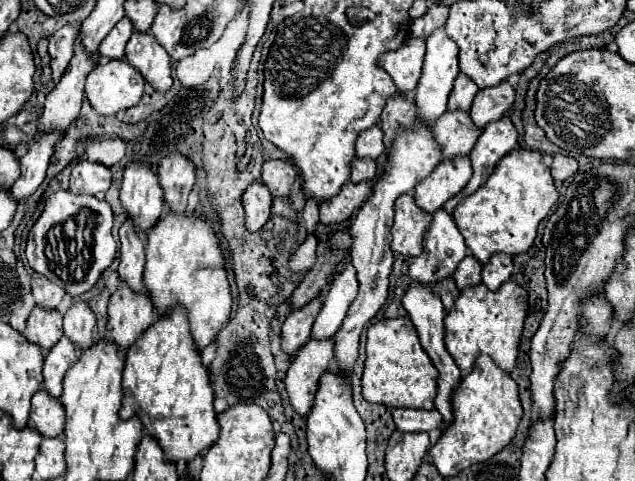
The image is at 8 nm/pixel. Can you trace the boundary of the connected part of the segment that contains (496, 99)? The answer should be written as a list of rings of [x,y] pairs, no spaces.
[[[503,81],[497,87],[481,89],[475,95],[469,115],[475,127],[483,129],[487,123],[501,119],[513,107],[513,101],[515,101],[515,89],[509,85],[509,81]]]

